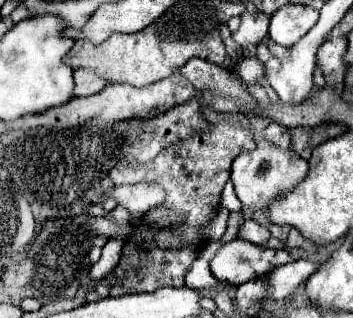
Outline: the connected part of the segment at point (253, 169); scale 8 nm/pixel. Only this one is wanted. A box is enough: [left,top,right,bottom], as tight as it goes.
[232,140,308,210]

